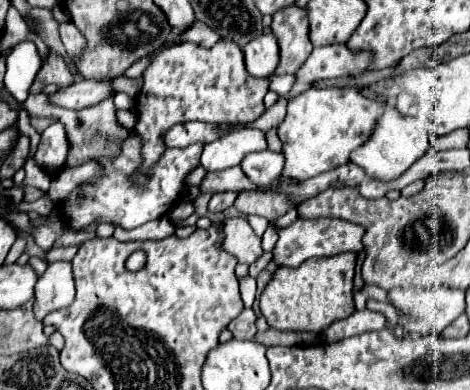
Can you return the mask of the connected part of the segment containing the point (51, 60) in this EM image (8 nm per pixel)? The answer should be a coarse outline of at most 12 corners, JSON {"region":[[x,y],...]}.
{"region":[[49,52],[31,92],[41,92],[45,84],[67,88],[75,76]]}

